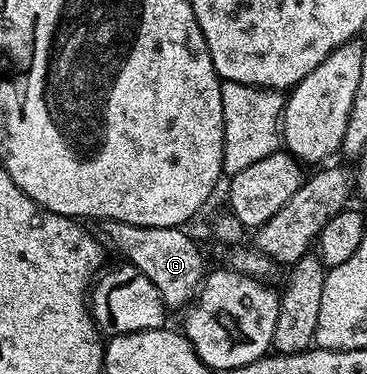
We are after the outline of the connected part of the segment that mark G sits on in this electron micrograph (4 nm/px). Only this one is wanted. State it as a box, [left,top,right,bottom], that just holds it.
[98,220,206,310]

